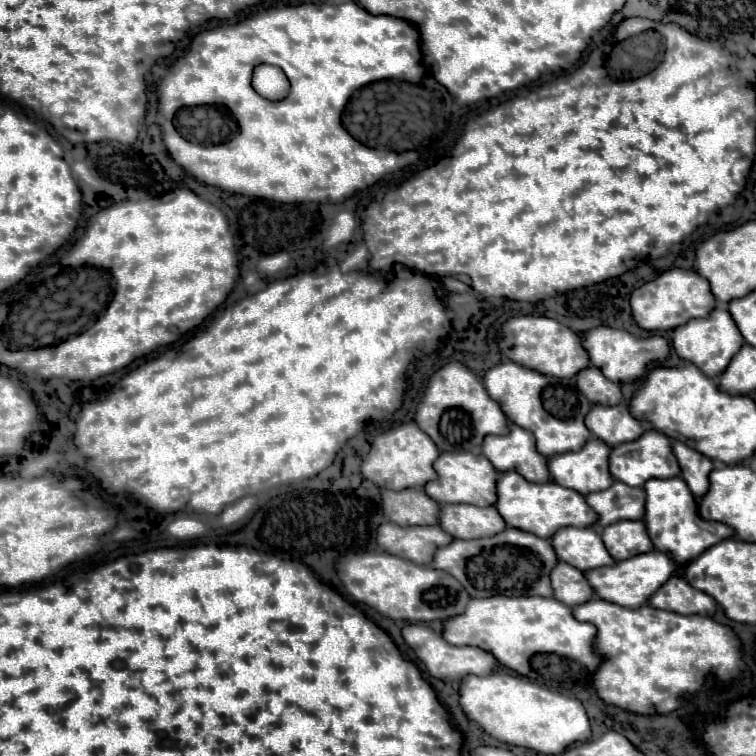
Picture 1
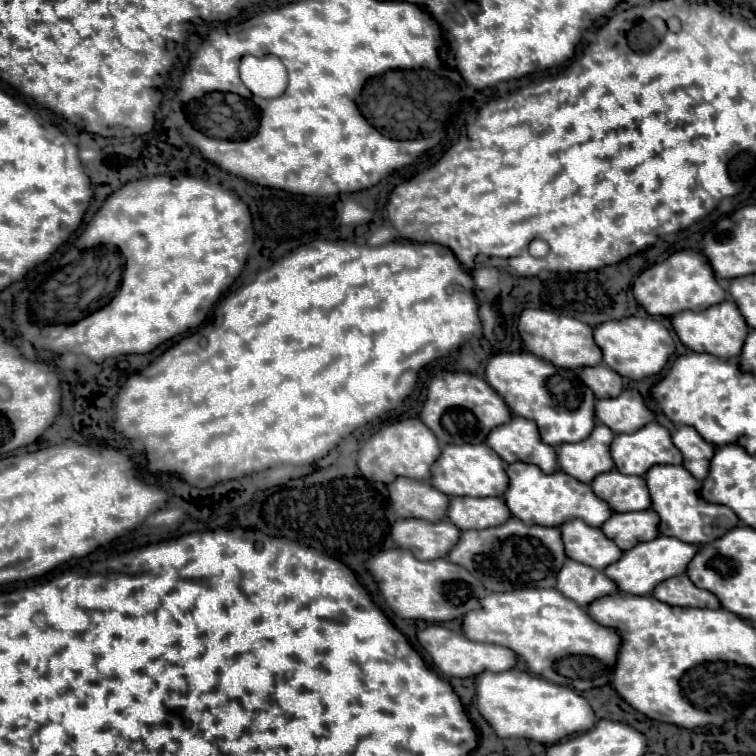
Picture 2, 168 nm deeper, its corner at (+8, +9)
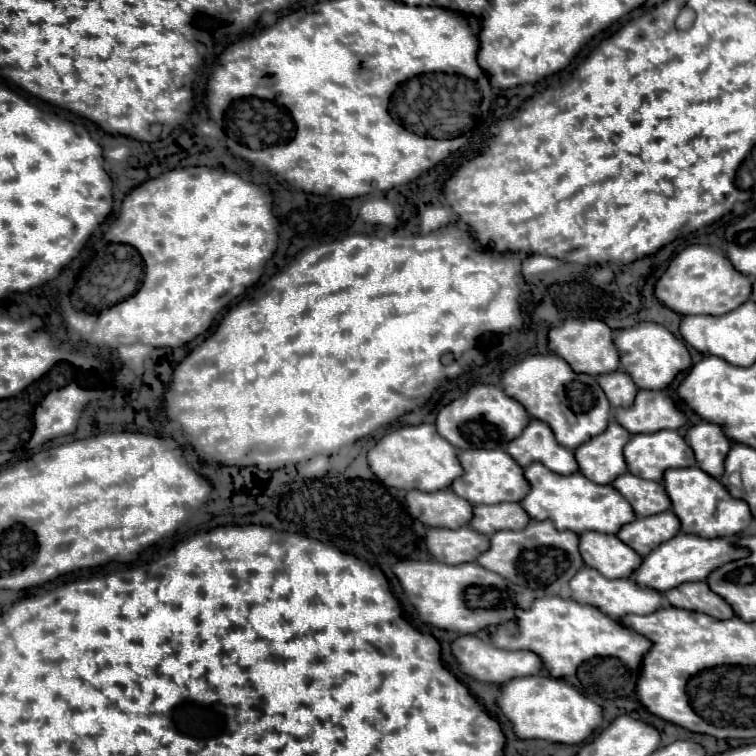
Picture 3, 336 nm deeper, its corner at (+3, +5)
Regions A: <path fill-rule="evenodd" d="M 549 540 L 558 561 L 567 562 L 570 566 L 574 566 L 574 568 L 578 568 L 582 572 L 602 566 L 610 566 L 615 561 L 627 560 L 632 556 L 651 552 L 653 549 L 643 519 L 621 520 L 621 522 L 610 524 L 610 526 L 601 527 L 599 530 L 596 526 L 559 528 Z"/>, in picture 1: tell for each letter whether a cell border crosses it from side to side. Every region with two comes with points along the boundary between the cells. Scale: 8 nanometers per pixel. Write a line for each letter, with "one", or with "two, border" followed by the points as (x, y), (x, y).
A: two, border (599, 529), (599, 536), (605, 549), (615, 560)

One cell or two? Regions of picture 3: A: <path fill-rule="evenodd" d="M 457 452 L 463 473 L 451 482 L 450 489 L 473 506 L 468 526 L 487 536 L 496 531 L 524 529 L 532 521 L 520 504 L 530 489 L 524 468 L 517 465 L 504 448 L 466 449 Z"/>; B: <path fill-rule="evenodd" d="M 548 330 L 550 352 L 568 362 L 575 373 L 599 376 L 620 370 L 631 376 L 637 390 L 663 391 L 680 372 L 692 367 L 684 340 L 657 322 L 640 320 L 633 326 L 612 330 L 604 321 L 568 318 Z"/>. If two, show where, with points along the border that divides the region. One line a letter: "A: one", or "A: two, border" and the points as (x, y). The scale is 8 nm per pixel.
A: two, border (519, 502), (501, 501), (472, 505)
B: two, border (614, 330), (612, 342), (618, 354), (619, 369)

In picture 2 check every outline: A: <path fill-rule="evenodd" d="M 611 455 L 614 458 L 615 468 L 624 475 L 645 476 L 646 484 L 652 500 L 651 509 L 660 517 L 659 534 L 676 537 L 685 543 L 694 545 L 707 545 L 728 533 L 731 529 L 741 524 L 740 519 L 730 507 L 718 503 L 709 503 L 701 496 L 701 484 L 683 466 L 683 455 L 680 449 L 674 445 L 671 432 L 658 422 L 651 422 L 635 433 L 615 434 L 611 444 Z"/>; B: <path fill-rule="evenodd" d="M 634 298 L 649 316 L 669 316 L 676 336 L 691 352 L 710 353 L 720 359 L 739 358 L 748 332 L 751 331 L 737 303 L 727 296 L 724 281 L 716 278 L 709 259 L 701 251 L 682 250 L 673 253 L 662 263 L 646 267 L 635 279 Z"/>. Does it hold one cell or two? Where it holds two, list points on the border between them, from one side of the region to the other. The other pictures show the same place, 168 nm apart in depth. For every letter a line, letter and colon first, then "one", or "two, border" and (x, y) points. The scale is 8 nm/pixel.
A: two, border (682, 465), (654, 464), (645, 475)
B: two, border (728, 297), (703, 310), (684, 309), (670, 316)

